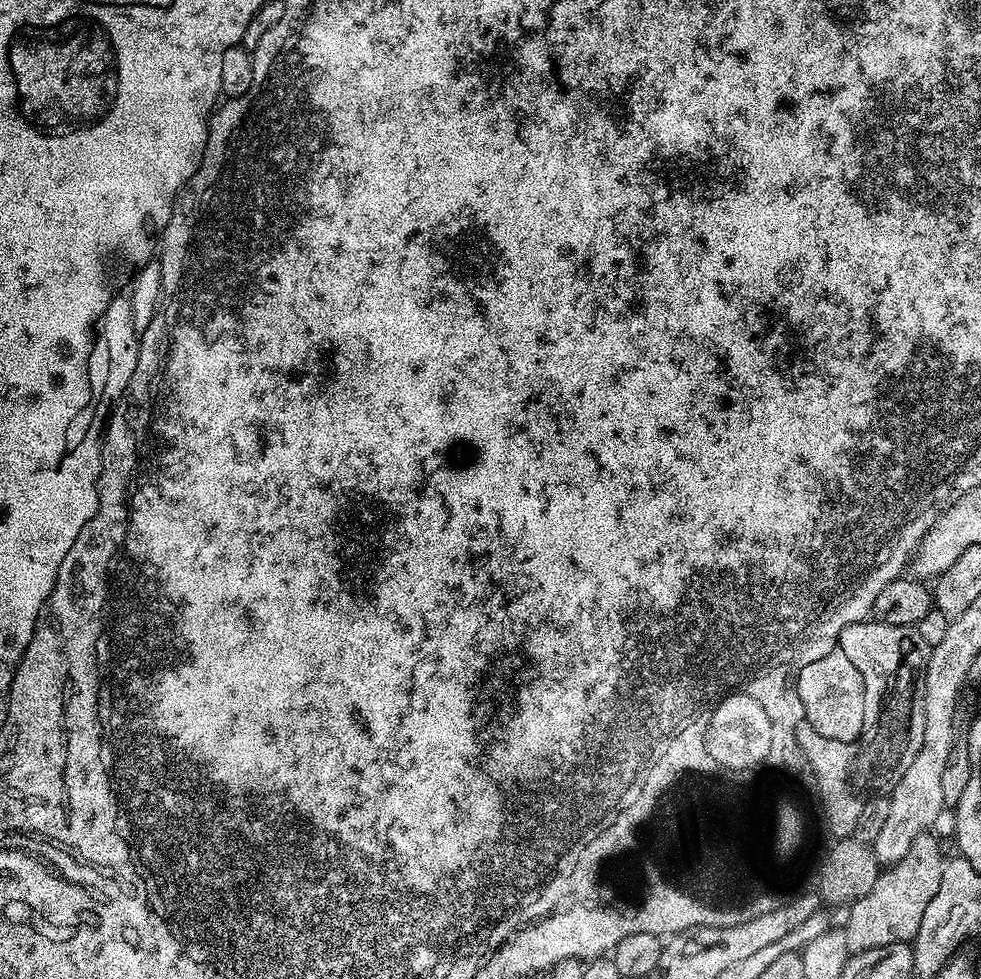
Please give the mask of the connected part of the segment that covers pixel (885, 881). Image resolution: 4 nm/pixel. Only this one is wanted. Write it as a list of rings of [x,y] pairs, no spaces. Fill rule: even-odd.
[[[926,831],[914,838],[910,850],[906,850],[906,858],[885,867],[873,888],[865,896],[851,902],[850,918],[842,930],[849,953],[865,952],[916,939],[918,926],[922,926],[922,914],[926,914],[930,898],[938,894],[938,885],[942,882],[942,870],[946,863],[946,856],[940,853],[939,842],[932,835],[931,831]]]

